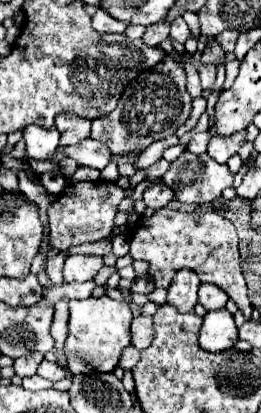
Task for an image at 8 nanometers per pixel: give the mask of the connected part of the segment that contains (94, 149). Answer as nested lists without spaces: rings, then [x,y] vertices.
[[[91,138],[75,146],[59,146],[49,160],[59,164],[61,158],[73,158],[77,160],[79,166],[91,166],[97,170],[103,170],[111,162],[111,156],[105,144],[97,144],[97,140],[91,140]]]

